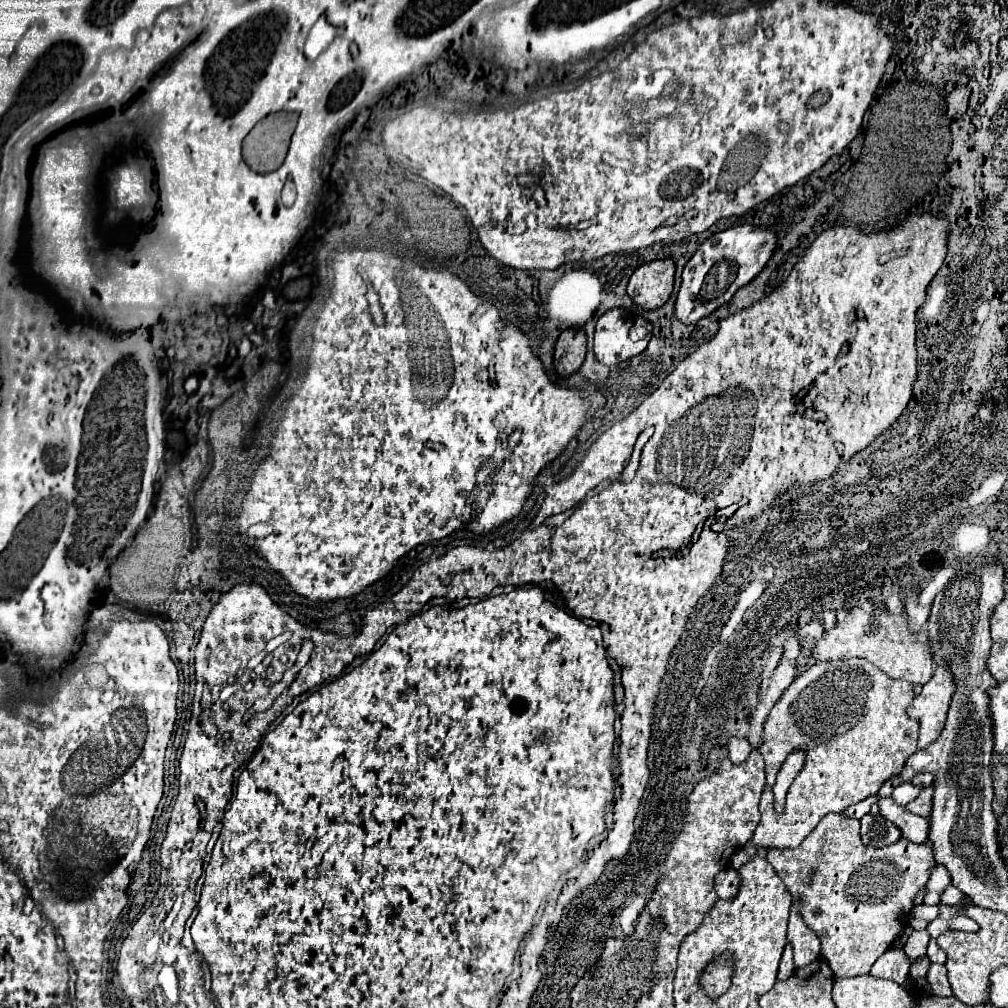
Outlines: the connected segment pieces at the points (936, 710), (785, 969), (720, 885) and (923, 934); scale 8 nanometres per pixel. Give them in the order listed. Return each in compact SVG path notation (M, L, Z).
M939 664L935 676L923 686L921 694L915 696L915 700L911 702L907 714L919 722L919 748L921 748L921 750L923 750L927 744L931 744L931 742L941 734L943 724L945 724L945 716L947 716L947 708L949 708L949 702L951 702L953 692L955 692L953 674L951 674L951 670L949 670L945 664Z
M787 944L787 946L785 946L785 952L783 952L783 956L781 956L777 980L789 978L789 974L793 974L793 970L795 970L795 966L793 966L793 950L791 950L791 946Z
M721 870L715 878L715 890L717 890L717 896L723 898L723 900L731 900L737 890L739 890L739 874L737 870Z
M919 930L919 932L913 932L905 944L905 952L907 952L907 958L909 962L917 962L921 960L925 954L927 954L927 944L929 944L929 932L927 930Z

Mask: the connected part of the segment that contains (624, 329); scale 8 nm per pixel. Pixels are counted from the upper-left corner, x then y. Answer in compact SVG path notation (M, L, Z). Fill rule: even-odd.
M613 308L607 310L595 330L595 356L601 364L613 366L619 362L641 354L647 348L647 342L631 342L629 330L633 326L633 320L625 316L625 308Z

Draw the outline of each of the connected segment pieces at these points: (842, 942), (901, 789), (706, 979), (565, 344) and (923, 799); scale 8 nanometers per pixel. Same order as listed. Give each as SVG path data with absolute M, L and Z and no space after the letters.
M841 812L827 814L797 848L767 850L767 862L775 868L790 894L799 900L799 914L821 940L821 958L829 962L835 976L847 978L869 974L873 962L893 946L895 936L909 922L917 890L927 884L935 866L927 842L915 844L899 838L887 848L867 848L859 838L859 820L847 818Z
M911 782L899 784L899 786L895 786L895 790L893 790L893 800L895 800L897 804L905 806L905 804L907 804L909 800L913 800L921 790L923 790L921 786L913 786Z
M719 954L717 960L709 962L707 970L701 972L699 986L707 994L707 998L717 1000L729 986L733 978L733 956L731 954Z
M567 328L561 332L555 346L555 370L559 376L569 376L579 370L587 354L587 336L583 328Z
M933 786L925 788L925 790L919 794L919 798L915 798L913 802L909 802L909 804L907 804L907 810L913 812L913 814L917 814L917 816L929 818L929 814L931 814L931 800L933 800Z

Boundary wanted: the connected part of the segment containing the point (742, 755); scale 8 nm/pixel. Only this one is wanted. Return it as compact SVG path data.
M729 738L725 748L729 750L729 758L731 758L733 764L745 762L749 752L751 752L751 746L749 746L749 742L745 738Z

